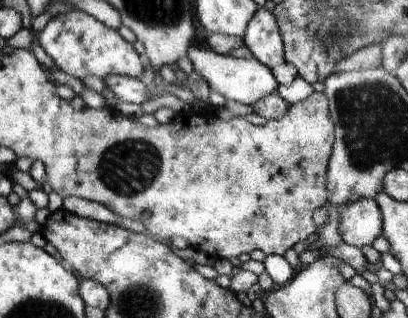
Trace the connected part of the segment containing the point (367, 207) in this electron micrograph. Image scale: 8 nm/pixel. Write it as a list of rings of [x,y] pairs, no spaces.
[[[370,198],[357,199],[339,206],[339,231],[344,242],[362,248],[372,246],[383,235],[380,207]]]

